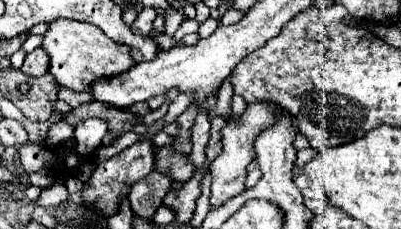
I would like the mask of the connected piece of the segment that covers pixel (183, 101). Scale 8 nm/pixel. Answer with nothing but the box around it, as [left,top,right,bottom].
[166,95,192,123]

